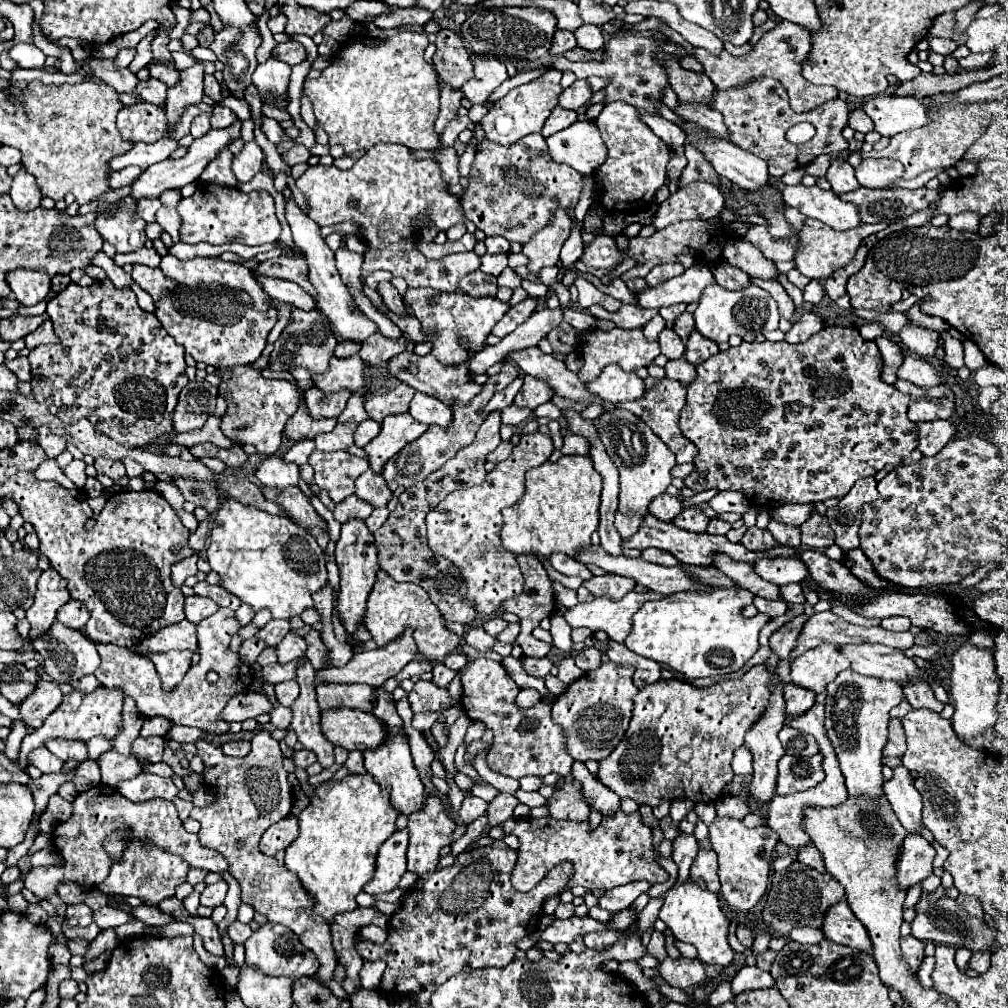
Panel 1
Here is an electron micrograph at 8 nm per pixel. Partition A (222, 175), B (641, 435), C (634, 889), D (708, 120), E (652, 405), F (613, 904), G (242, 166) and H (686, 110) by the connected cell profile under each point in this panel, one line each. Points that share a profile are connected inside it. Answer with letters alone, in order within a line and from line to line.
A
B
C F
D H
E
G

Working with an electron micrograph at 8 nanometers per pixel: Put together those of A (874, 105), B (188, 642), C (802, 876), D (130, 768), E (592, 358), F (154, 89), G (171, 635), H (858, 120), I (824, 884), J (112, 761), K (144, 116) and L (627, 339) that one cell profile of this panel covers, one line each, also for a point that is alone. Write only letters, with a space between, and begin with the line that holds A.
A
B G
C I
D J
E L
F
H
K

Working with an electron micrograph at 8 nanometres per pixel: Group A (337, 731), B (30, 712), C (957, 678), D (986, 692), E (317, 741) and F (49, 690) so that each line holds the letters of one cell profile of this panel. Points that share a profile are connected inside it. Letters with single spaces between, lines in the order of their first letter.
A
B F
C D
E

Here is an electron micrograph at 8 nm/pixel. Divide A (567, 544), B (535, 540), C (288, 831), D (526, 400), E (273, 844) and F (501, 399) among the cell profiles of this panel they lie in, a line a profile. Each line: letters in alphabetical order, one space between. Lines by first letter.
A B
C E
D
F

